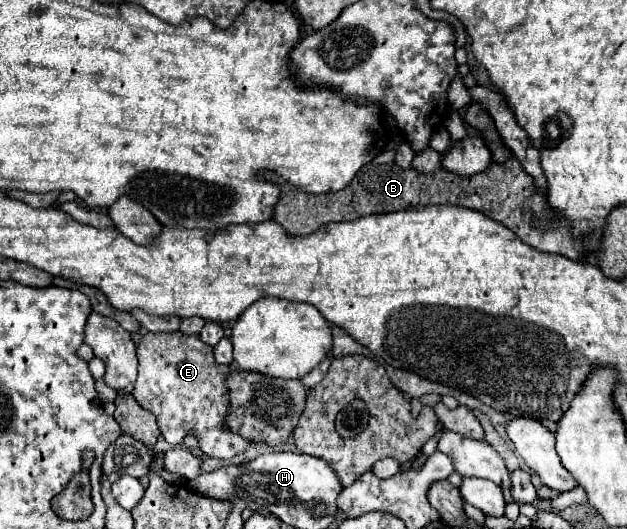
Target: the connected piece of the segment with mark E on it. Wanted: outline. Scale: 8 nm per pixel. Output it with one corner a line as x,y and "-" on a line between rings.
145,334
143,340
137,344
137,358
139,358
139,376
135,380
133,398
149,412
157,416
159,430
171,446
181,446
187,434
193,434
199,442
199,450
217,460
231,460
233,456
245,452
253,446
251,440
243,438
241,434
229,430
225,426
227,414
231,412
229,390
225,386
227,376
235,370
235,366
223,366
213,360
213,348
201,342
199,336
185,336
185,334

